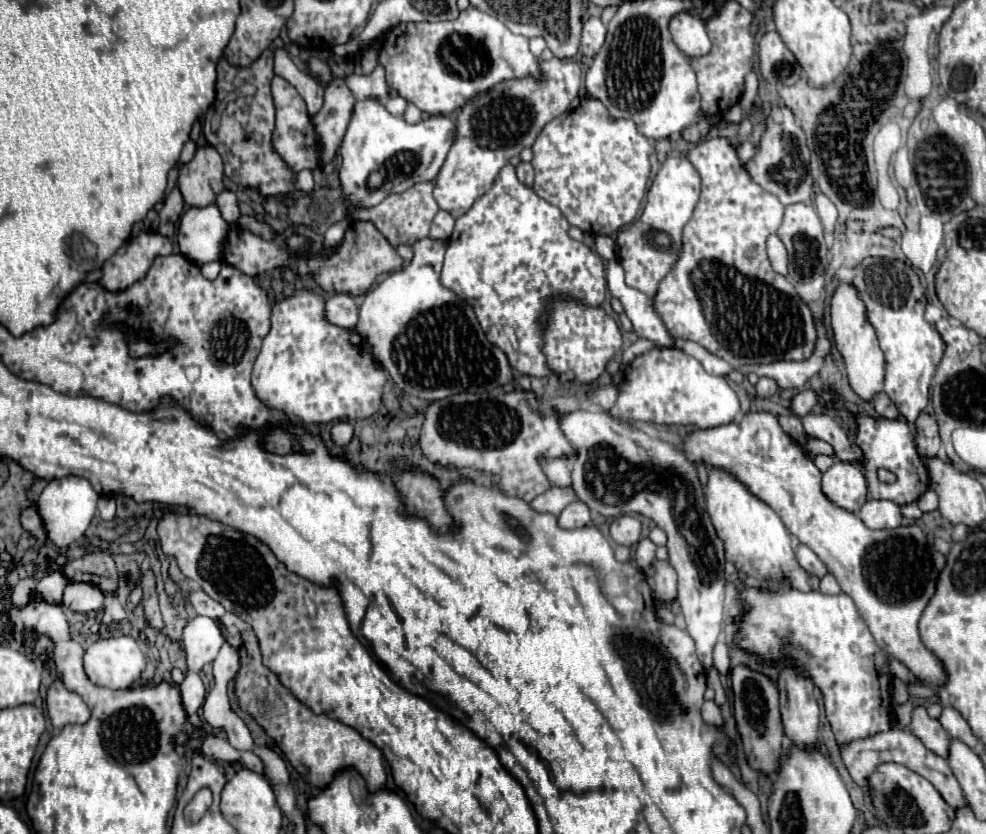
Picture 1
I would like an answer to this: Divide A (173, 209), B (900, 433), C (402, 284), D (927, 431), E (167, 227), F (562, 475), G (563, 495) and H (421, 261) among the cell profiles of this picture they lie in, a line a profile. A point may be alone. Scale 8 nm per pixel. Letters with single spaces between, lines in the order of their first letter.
A E
B
C H
D
F
G

